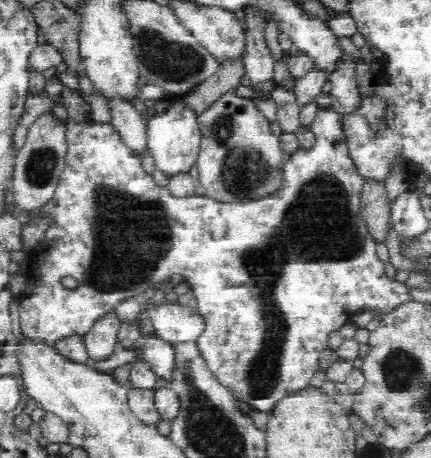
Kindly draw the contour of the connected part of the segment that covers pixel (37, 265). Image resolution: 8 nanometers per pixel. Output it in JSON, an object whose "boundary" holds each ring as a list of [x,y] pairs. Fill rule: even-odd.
{"boundary":[[[331,107],[320,108],[312,122],[310,128],[314,132],[314,146],[306,151],[295,151],[285,159],[280,187],[262,199],[236,203],[220,202],[208,196],[195,196],[195,194],[190,197],[174,197],[168,188],[160,187],[154,182],[152,176],[144,172],[138,154],[122,142],[121,134],[111,123],[94,123],[90,117],[84,123],[76,123],[70,118],[63,123],[62,127],[65,129],[67,153],[54,196],[44,205],[27,210],[30,222],[40,218],[48,220],[44,239],[40,241],[38,247],[27,252],[25,259],[30,263],[30,267],[24,274],[28,278],[28,289],[17,297],[21,331],[28,337],[44,337],[50,345],[55,345],[56,341],[62,337],[70,337],[72,334],[83,336],[90,331],[94,321],[102,317],[102,313],[110,313],[115,309],[116,303],[120,303],[122,299],[139,298],[148,287],[155,287],[156,283],[160,283],[162,279],[168,279],[173,273],[182,275],[184,281],[192,287],[195,308],[204,320],[204,329],[198,336],[197,344],[209,370],[222,385],[229,389],[237,402],[248,403],[251,414],[257,414],[260,419],[263,419],[275,408],[278,401],[309,385],[310,379],[319,369],[318,360],[322,359],[322,355],[328,351],[330,333],[338,331],[342,325],[351,322],[351,318],[362,310],[372,309],[378,313],[375,317],[382,319],[386,314],[393,312],[398,305],[412,300],[409,294],[410,289],[402,282],[390,280],[384,272],[384,263],[376,254],[377,242],[369,234],[364,220],[360,217],[361,191],[365,179],[358,174],[346,148],[340,114]],[[68,276],[78,281],[76,289],[64,289],[62,286],[60,282],[62,277]]]}

